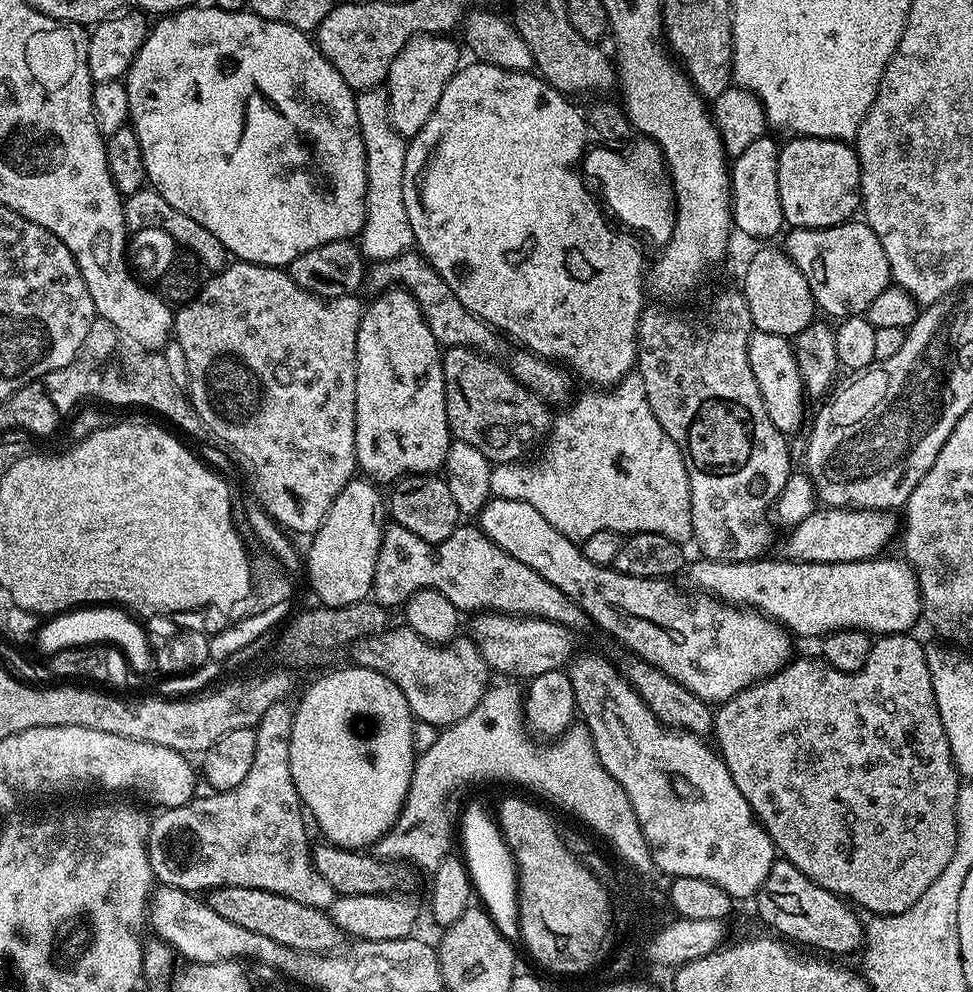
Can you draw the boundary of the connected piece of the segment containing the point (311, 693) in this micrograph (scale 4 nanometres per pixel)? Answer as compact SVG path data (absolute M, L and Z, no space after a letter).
M351 666L352 668L340 668L337 672L328 672L320 676L304 692L300 705L295 705L292 713L292 733L290 734L290 774L294 778L296 793L300 795L300 803L306 809L307 815L316 819L318 827L324 831L323 839L329 844L335 844L337 848L351 848L364 850L375 845L377 840L386 835L404 804L405 794L408 792L409 780L412 777L412 765L414 763L414 751L411 742L411 730L414 717L402 690L390 682L382 674L378 674L369 668Z

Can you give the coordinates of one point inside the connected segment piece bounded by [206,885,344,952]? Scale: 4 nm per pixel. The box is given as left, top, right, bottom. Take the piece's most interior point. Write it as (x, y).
(310, 929)

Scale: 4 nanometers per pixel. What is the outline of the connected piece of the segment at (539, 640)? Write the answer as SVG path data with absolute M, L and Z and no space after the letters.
M481 612L473 615L472 632L470 638L478 646L482 658L488 663L489 669L493 673L501 672L501 677L517 676L521 682L527 682L538 678L538 674L546 674L563 669L574 655L572 649L573 629L563 628L561 624L555 624L549 620L538 620L534 616L507 616L501 612Z

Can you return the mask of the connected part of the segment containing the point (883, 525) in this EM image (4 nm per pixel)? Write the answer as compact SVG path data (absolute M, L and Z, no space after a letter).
M823 506L817 507L814 512L809 514L808 517L804 518L802 521L798 522L797 524L793 525L790 528L788 533L789 536L785 538L784 541L780 544L780 552L779 555L781 557L790 559L790 560L797 560L798 562L810 562L813 564L814 562L854 562L855 560L870 560L881 555L880 552L884 548L884 543L887 540L892 540L895 538L897 539L898 536L898 520L896 520L891 511L888 510L866 510L865 508L825 508Z

